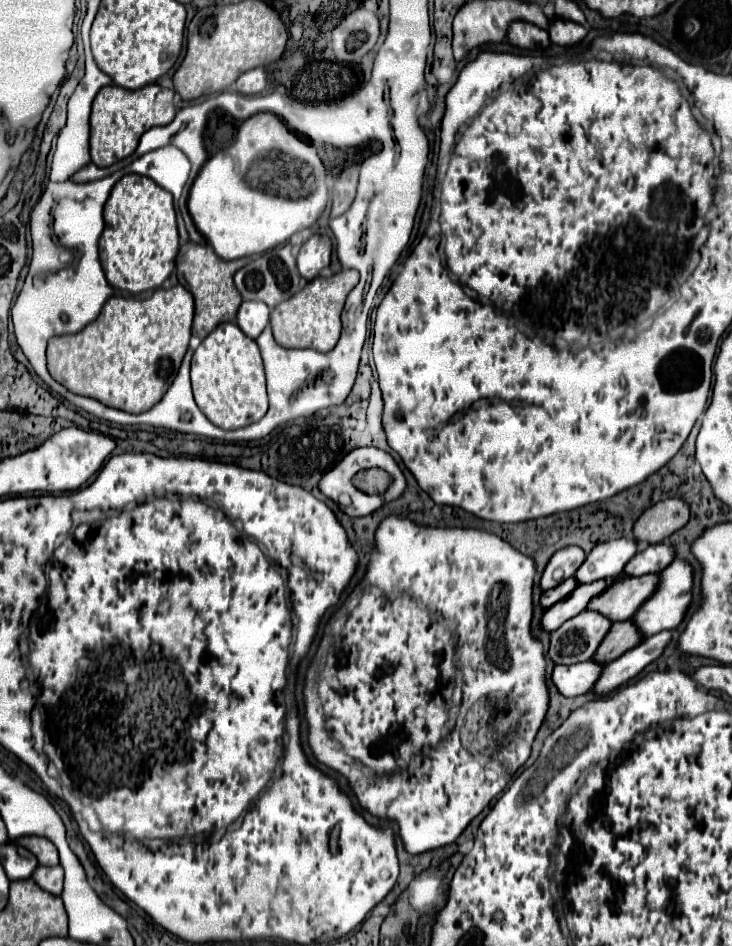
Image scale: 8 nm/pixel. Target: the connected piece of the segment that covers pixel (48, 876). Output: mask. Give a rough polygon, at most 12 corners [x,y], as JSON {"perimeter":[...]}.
{"perimeter":[[38,866],[32,880],[52,894],[62,892],[62,866]]}

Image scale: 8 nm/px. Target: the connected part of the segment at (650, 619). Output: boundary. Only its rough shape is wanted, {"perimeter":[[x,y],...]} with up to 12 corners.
{"perimeter":[[674,560],[630,618],[640,636],[674,630],[692,600],[692,568]]}

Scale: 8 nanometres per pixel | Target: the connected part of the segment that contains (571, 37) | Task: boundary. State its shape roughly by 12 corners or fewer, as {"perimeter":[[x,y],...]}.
{"perimeter":[[550,18],[550,40],[560,46],[586,36],[580,24]]}

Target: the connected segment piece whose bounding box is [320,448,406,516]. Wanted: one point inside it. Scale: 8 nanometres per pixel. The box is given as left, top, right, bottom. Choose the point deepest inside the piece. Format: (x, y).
(337, 484)

